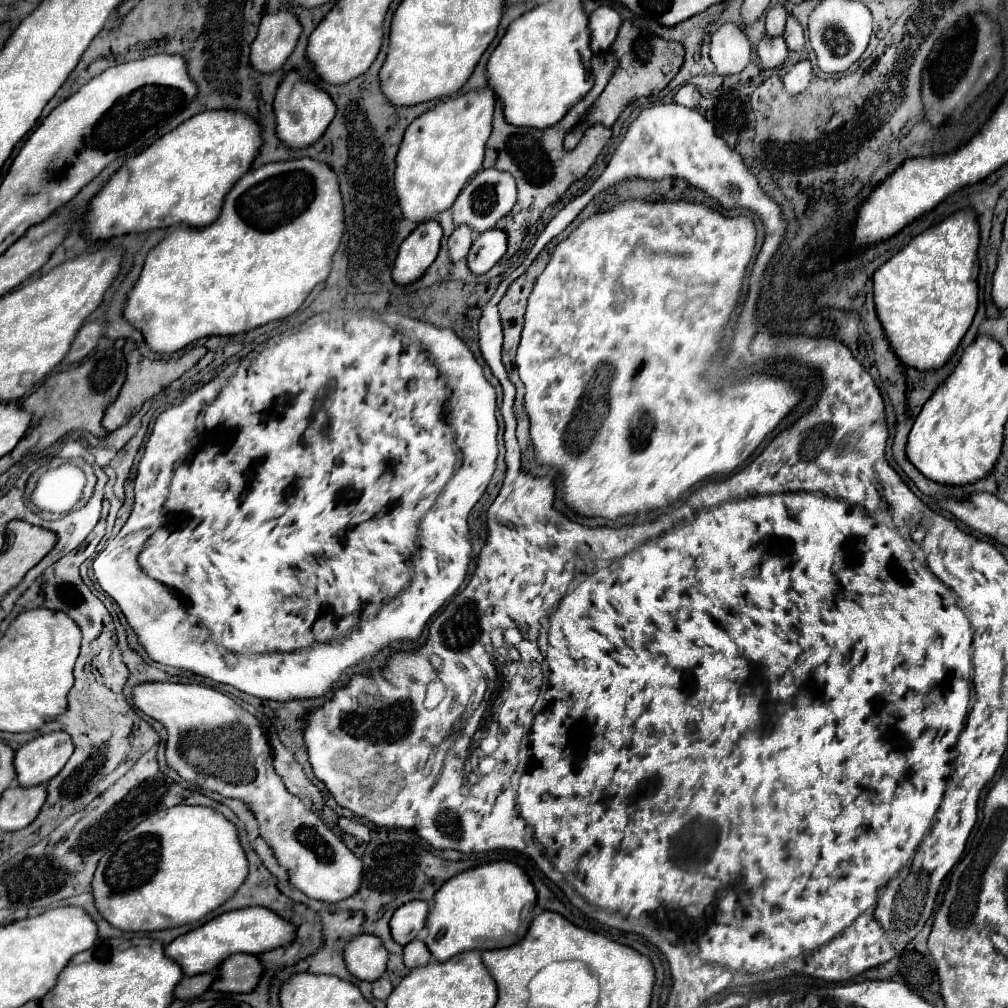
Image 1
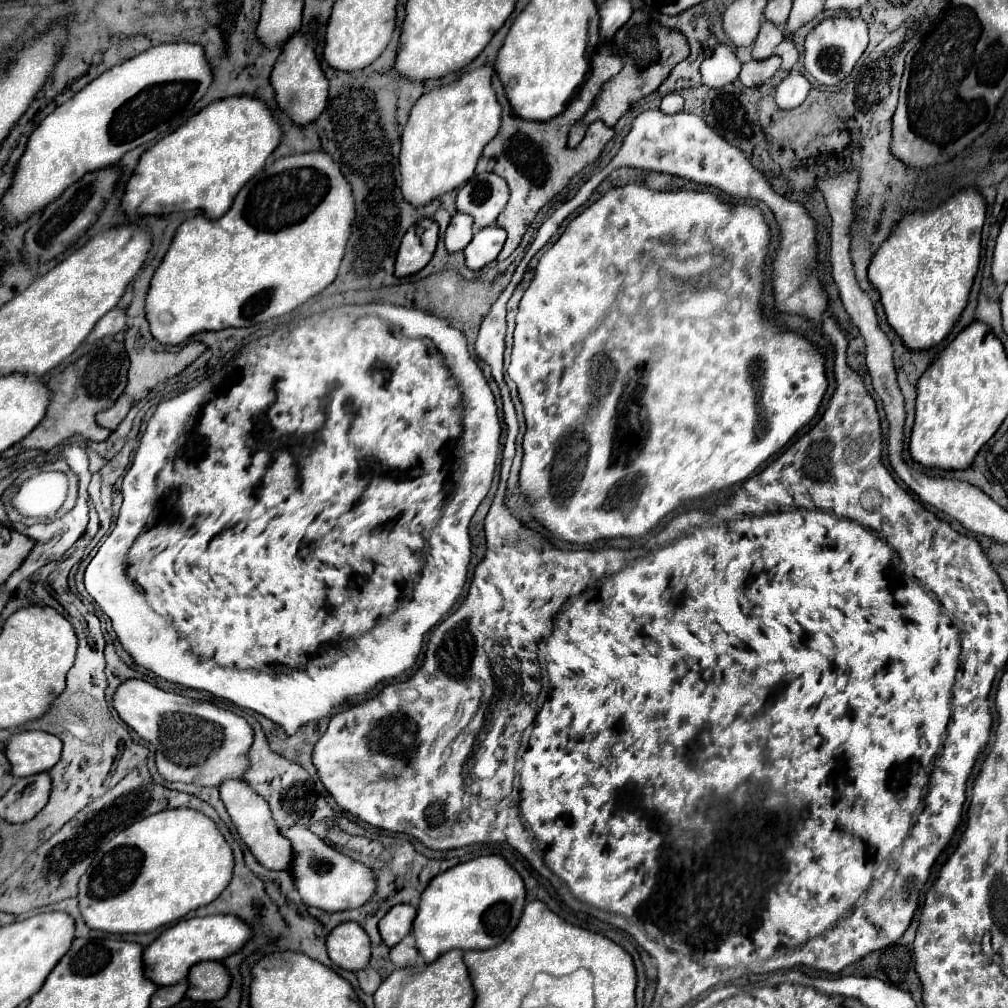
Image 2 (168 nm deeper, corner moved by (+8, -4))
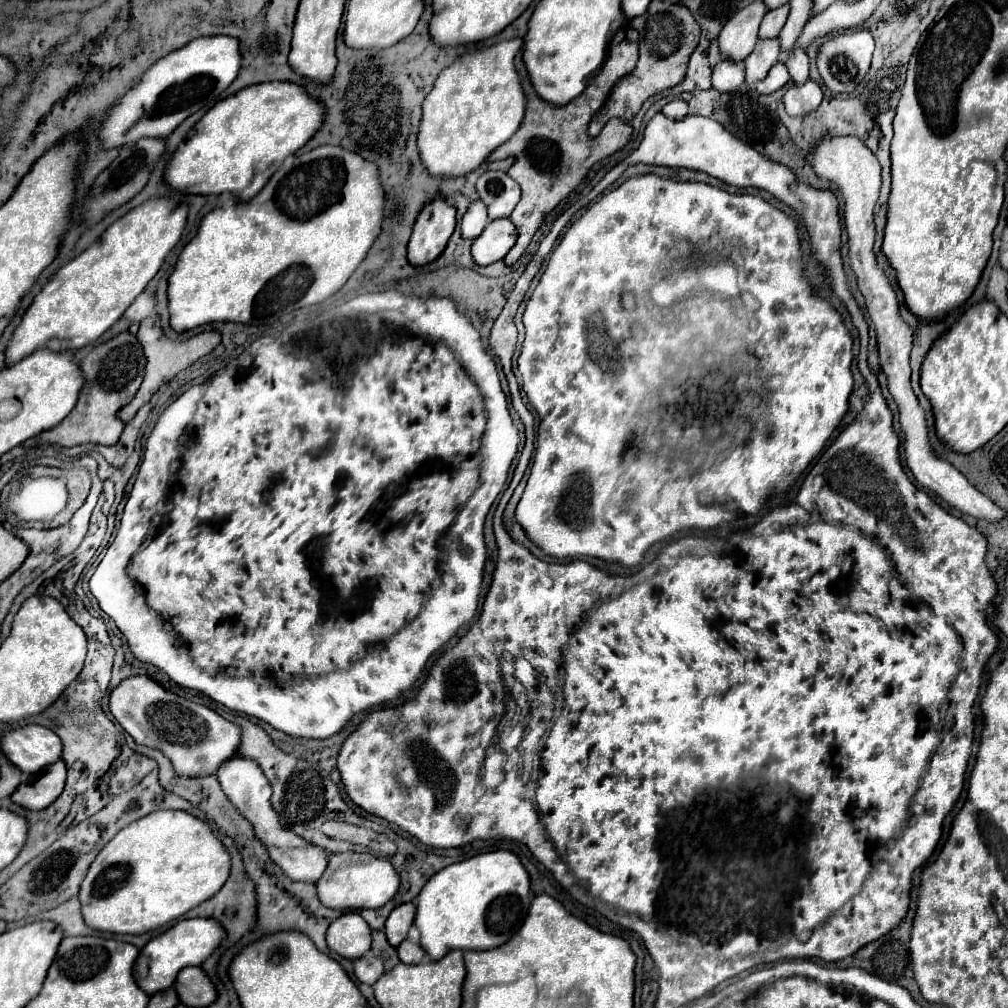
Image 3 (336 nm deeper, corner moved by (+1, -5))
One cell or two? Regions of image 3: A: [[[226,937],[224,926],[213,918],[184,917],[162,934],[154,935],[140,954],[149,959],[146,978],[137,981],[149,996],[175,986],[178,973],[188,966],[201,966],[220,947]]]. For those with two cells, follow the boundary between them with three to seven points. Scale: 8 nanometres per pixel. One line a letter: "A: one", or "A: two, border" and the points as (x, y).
A: one

